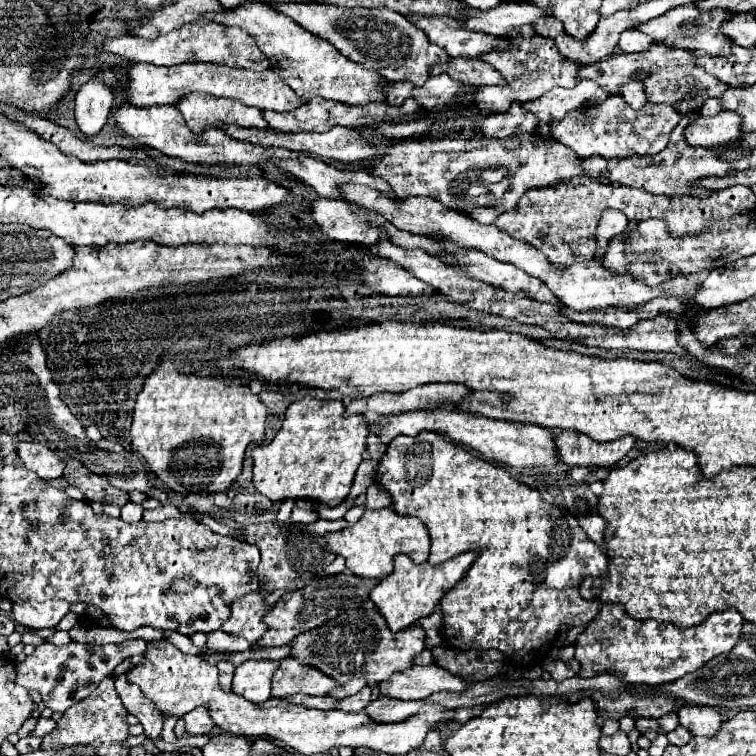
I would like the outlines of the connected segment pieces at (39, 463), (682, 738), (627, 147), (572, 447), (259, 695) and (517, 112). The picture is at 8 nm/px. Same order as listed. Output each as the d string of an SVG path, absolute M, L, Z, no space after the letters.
M20 442L18 444L18 456L22 458L24 466L36 476L44 480L54 480L60 478L64 472L64 462L56 456L54 450L50 450L44 444L38 442Z
M678 726L676 730L672 730L672 732L668 732L666 734L666 738L670 740L670 744L674 744L674 746L684 746L684 744L688 744L690 742L690 734L688 734L688 730L684 730L682 726Z
M610 96L604 104L588 106L580 110L568 112L562 120L550 122L550 134L540 136L544 140L560 142L572 148L578 158L590 158L594 154L602 158L630 158L634 154L648 156L660 152L662 146L668 144L670 132L680 122L680 114L668 104L646 104L640 110L632 110L622 96Z
M562 432L554 438L560 462L566 466L602 466L610 468L620 462L634 446L634 438L626 436L614 442L592 442L592 438L576 432Z
M248 660L234 670L232 692L244 696L250 702L266 702L270 698L270 680L278 670L278 662L272 660Z
M516 102L502 114L486 116L478 128L478 134L488 138L508 138L512 134L524 134L524 132L532 134L536 126L538 126L538 118Z

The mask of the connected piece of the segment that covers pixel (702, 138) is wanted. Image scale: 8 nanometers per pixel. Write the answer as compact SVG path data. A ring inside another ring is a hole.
M728 110L716 116L706 116L706 118L700 116L696 122L690 122L684 132L684 138L692 142L692 146L704 146L704 148L728 146L740 136L742 136L740 116Z

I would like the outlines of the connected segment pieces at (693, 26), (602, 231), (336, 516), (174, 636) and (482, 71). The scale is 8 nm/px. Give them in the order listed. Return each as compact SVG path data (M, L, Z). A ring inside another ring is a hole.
M680 6L680 8L672 8L666 14L658 16L656 20L648 20L648 22L640 22L640 26L634 26L636 30L642 30L644 34L648 34L652 40L660 40L668 46L676 46L676 48L684 48L688 52L694 50L702 50L708 56L728 56L730 54L730 44L732 40L726 38L720 30L722 22L728 20L728 16L732 16L732 12L724 12L724 10L712 10L712 12L700 12L696 6Z
M606 210L602 213L602 218L598 224L598 232L596 232L596 240L598 240L598 252L596 252L596 260L600 260L600 256L604 254L608 242L618 236L620 232L624 232L628 228L628 218L618 212L618 210Z
M314 504L314 510L318 510L320 516L326 518L326 520L340 520L340 518L350 510L350 506L348 506L348 504L340 504L340 506L336 506L336 508L326 508L326 506Z
M164 632L164 634L166 634L166 640L172 642L184 654L198 654L200 656L200 654L214 654L216 652L216 650L210 650L210 648L196 648L188 636L182 636L178 632Z
M450 58L448 62L438 62L430 72L448 72L454 80L468 86L504 86L504 78L480 58Z

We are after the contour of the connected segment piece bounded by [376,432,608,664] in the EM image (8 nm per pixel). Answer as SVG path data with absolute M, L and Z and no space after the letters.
M420 434L416 438L412 436L398 436L394 438L390 444L388 444L388 450L386 454L382 456L382 460L378 462L378 470L376 470L376 482L390 494L392 498L392 508L402 514L402 516L416 516L420 518L426 528L428 528L428 534L430 534L430 558L428 562L432 566L436 564L442 564L444 560L450 560L452 556L458 556L462 552L476 552L478 558L474 560L474 563L470 567L466 576L450 589L444 598L440 600L440 612L442 612L442 624L444 624L444 640L448 646L452 648L458 648L458 650L470 650L470 648L476 648L476 650L488 650L488 648L496 648L498 652L506 654L508 658L512 658L514 662L518 664L540 664L548 650L552 648L558 632L562 626L586 626L588 622L592 622L598 612L600 612L600 602L592 602L592 600L584 600L578 592L580 588L580 582L582 578L586 576L602 576L606 570L608 570L608 558L604 556L604 552L586 536L584 530L580 530L578 526L578 520L570 514L570 512L564 512L564 510L558 510L556 506L548 504L542 500L540 492L532 486L526 486L526 484L518 484L516 478L510 476L510 472L506 472L504 468L492 464L492 462L480 462L476 456L472 456L468 450L462 450L458 444L454 442L448 442L448 440L442 440L442 434Z

